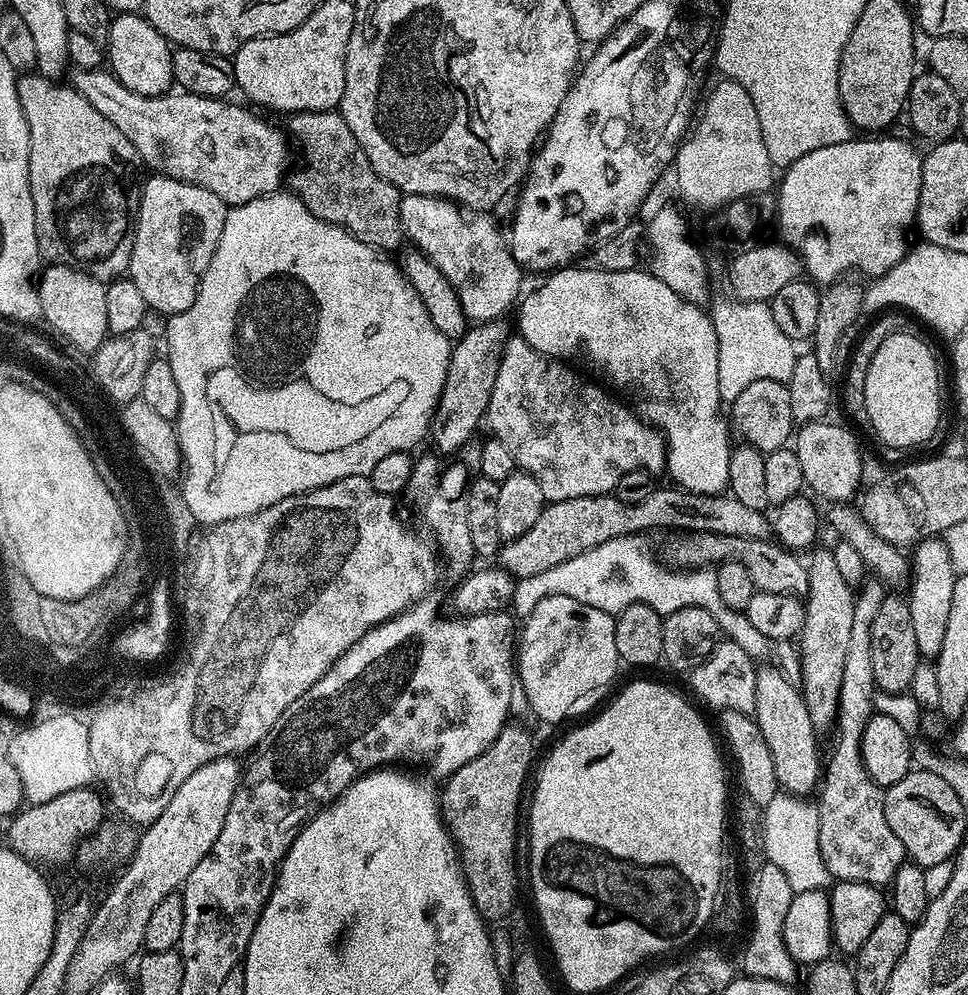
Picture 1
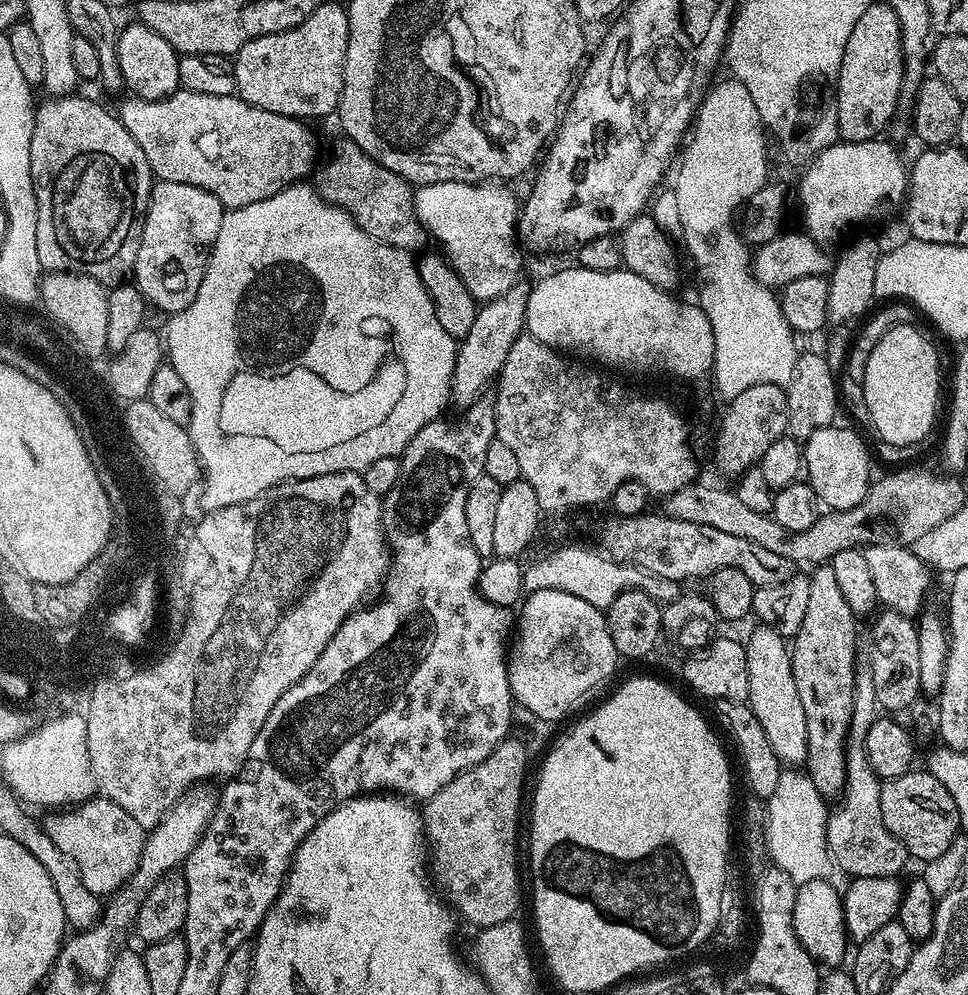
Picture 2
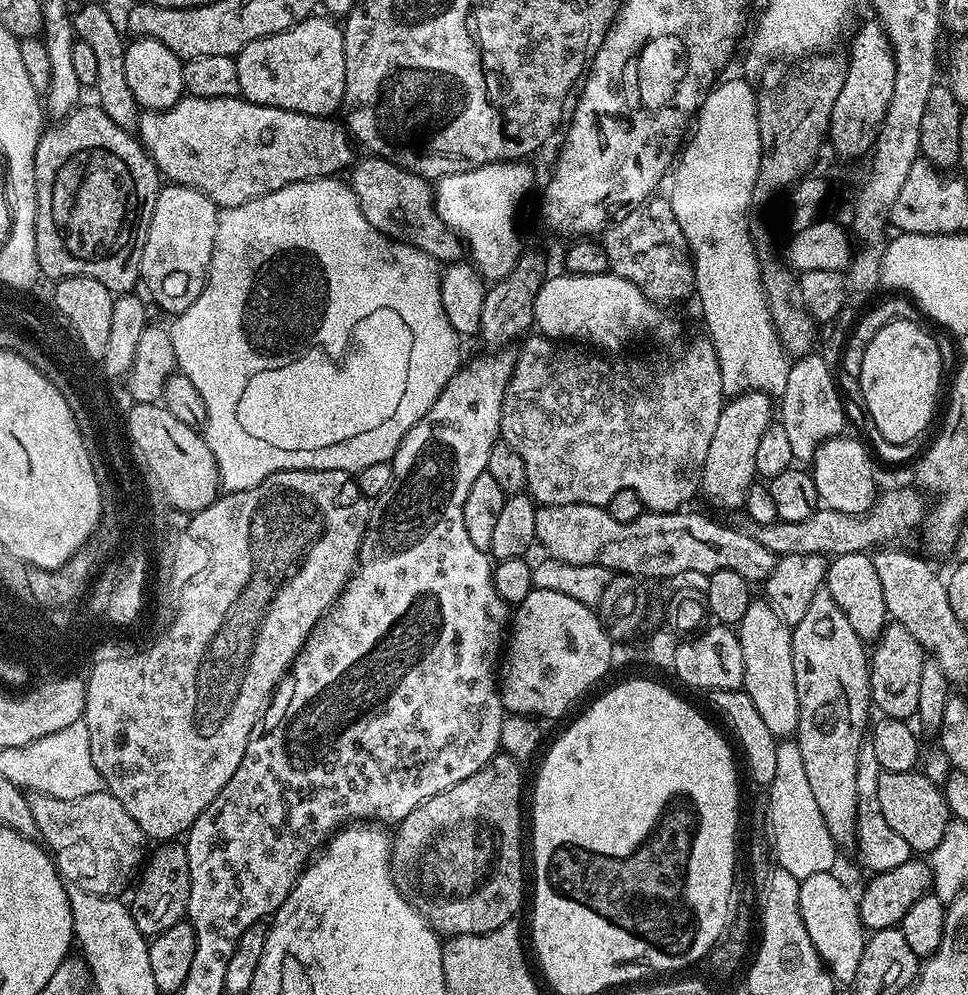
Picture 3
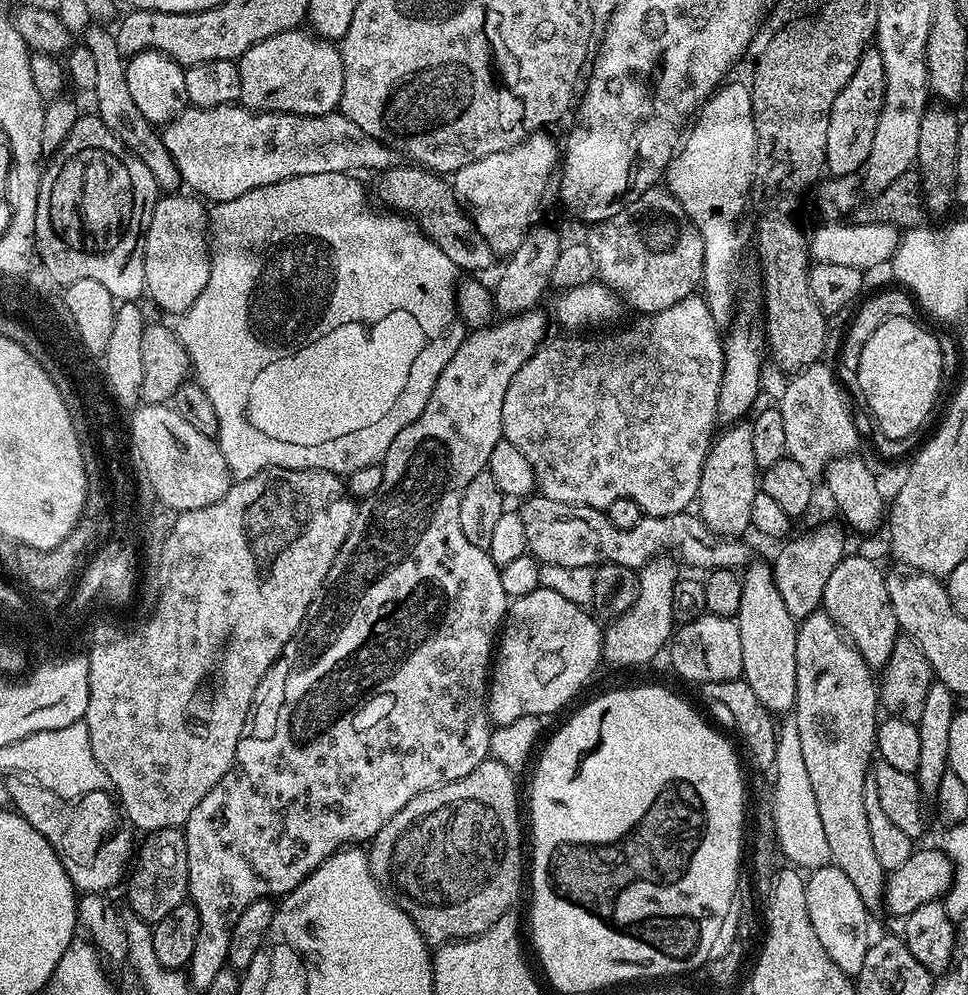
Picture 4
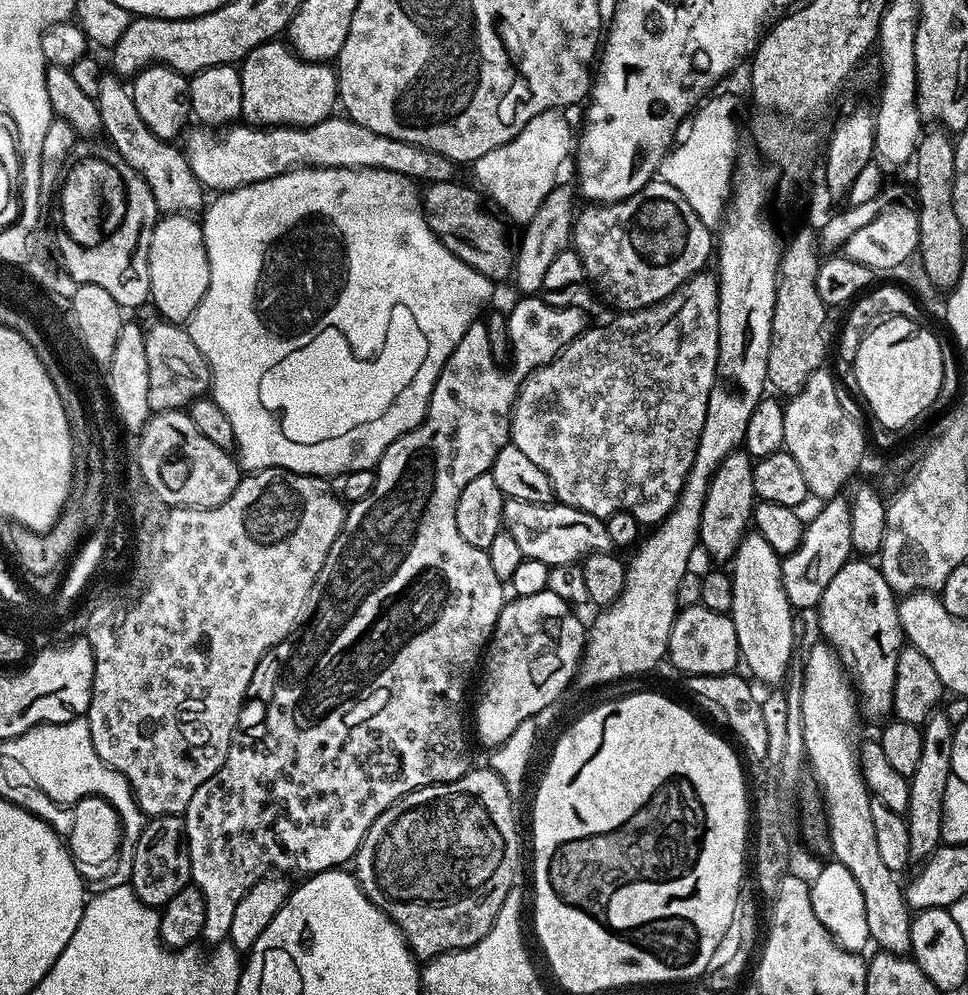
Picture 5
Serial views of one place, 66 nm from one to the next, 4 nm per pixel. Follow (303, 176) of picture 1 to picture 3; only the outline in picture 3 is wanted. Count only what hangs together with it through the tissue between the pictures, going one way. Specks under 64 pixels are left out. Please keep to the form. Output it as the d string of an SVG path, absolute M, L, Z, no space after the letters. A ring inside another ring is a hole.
M371 154L357 159L350 169L350 187L360 200L360 209L370 222L384 236L394 240L403 240L430 254L437 262L456 262L462 256L462 241L456 233L450 231L446 222L436 212L434 188L423 176L400 168L394 162L381 160Z

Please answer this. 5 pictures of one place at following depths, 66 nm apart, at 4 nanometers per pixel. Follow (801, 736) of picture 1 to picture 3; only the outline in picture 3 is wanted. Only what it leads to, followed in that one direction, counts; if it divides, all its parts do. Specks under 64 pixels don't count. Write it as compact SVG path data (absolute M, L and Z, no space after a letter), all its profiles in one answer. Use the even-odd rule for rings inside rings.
M756 598L740 620L738 635L742 646L742 662L746 662L743 691L750 694L770 734L778 738L791 737L799 720L798 686L794 686L792 628L784 624L778 614L774 614L767 600Z

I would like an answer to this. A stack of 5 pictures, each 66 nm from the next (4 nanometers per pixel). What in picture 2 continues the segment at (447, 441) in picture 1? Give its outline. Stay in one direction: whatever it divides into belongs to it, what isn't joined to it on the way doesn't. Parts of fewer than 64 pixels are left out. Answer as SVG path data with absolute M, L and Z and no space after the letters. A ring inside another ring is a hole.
M518 282L493 300L481 303L476 310L476 317L470 326L470 334L459 341L452 375L452 394L450 397L453 405L457 404L460 410L468 408L474 401L481 399L484 392L493 385L499 377L502 366L506 362L506 354L510 354L510 346L520 336L525 335L526 329L526 302L528 301L529 285Z

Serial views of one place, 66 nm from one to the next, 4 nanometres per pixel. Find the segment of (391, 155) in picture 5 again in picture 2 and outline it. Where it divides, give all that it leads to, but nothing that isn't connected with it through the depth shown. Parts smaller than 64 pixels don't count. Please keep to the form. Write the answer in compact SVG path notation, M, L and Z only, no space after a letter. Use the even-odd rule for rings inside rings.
M177 90L173 96L161 100L143 100L134 95L127 99L118 107L118 115L122 126L130 130L130 138L142 146L142 154L146 154L146 162L150 162L153 177L157 181L186 182L186 186L198 186L214 194L225 209L262 202L283 188L311 177L317 167L316 136L305 121L250 106L235 94L219 96Z

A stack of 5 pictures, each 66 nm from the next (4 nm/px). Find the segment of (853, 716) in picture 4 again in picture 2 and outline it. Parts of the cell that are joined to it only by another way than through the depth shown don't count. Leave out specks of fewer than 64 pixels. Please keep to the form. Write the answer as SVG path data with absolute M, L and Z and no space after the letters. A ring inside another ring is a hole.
M831 563L817 564L808 576L810 582L810 599L806 605L806 618L798 626L796 635L791 637L792 669L794 686L798 686L798 699L805 711L807 758L804 770L825 799L839 797L845 786L845 758L850 718L854 710L855 668L858 642L856 642L856 623L858 617L850 610L842 590L838 587Z

